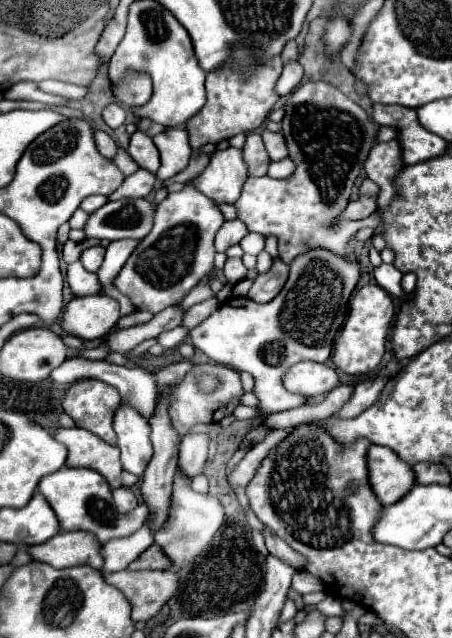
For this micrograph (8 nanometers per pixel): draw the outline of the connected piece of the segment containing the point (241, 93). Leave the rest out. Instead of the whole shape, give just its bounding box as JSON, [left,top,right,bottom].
[163,58,283,186]

